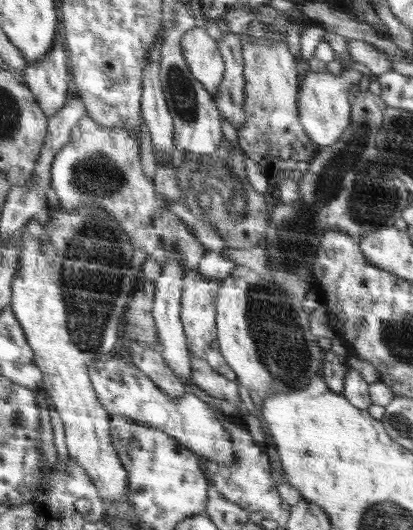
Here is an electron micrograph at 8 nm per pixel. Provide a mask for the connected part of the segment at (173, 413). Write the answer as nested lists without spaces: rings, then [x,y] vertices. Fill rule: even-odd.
[[[117,354],[107,361],[94,361],[89,366],[89,374],[92,375],[93,387],[97,391],[97,400],[109,411],[109,415],[131,418],[137,423],[163,431],[196,454],[222,466],[229,466],[233,462],[235,449],[225,427],[221,425],[221,421],[217,421],[209,404],[199,397],[183,391],[181,396],[171,398],[157,384],[153,384],[149,376],[143,374],[136,365],[129,364]]]

